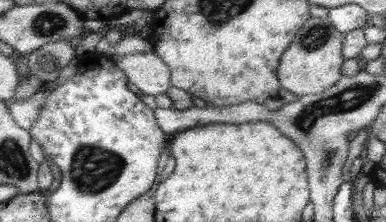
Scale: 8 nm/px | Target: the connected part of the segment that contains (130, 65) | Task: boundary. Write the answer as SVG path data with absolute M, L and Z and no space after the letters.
M135 53L127 56L107 56L127 75L128 81L143 94L167 94L172 87L170 68L153 53Z

